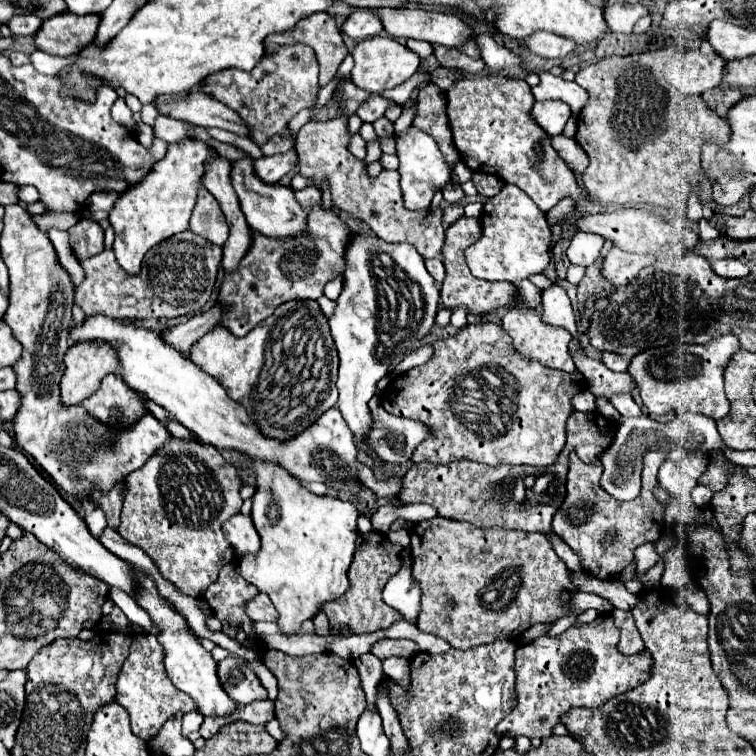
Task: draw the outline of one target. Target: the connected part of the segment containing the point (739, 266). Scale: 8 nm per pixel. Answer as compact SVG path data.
M725 258L725 260L713 262L711 268L717 276L723 276L723 278L745 278L749 274L747 266L735 258Z

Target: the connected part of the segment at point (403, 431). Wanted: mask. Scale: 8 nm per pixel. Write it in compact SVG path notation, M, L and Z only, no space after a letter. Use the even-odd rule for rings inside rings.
M375 396L369 402L373 428L367 434L367 450L383 462L405 464L411 460L413 450L429 438L429 428L423 422L387 414Z

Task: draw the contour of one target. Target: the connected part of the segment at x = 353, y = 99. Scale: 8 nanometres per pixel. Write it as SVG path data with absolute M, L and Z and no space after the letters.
M345 80L337 92L333 94L331 102L327 106L323 106L321 110L315 110L311 114L311 120L315 122L327 122L339 116L353 116L357 112L357 108L371 96L371 92L357 88L351 80Z

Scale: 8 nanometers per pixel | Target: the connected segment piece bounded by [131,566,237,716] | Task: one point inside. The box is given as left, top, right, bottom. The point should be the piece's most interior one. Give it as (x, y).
(191, 668)

